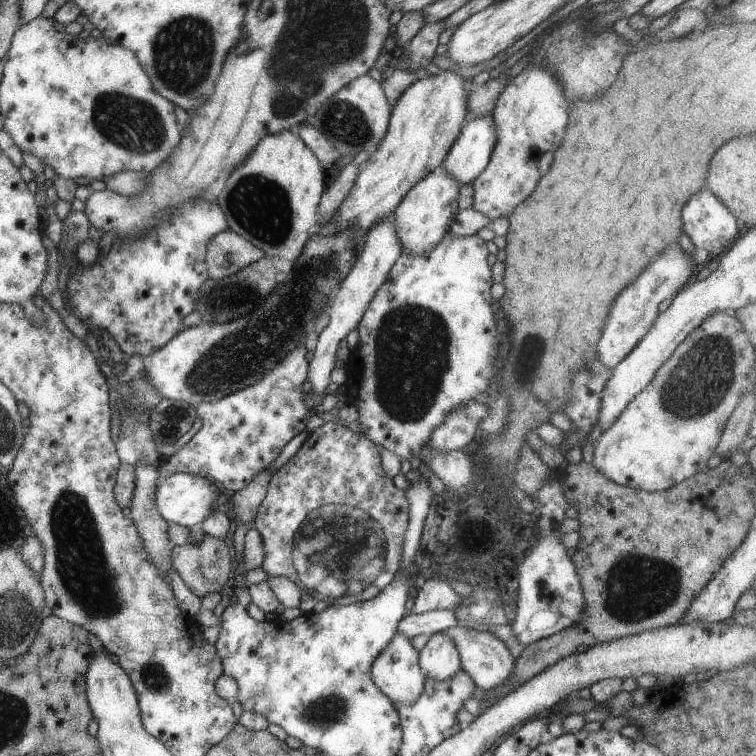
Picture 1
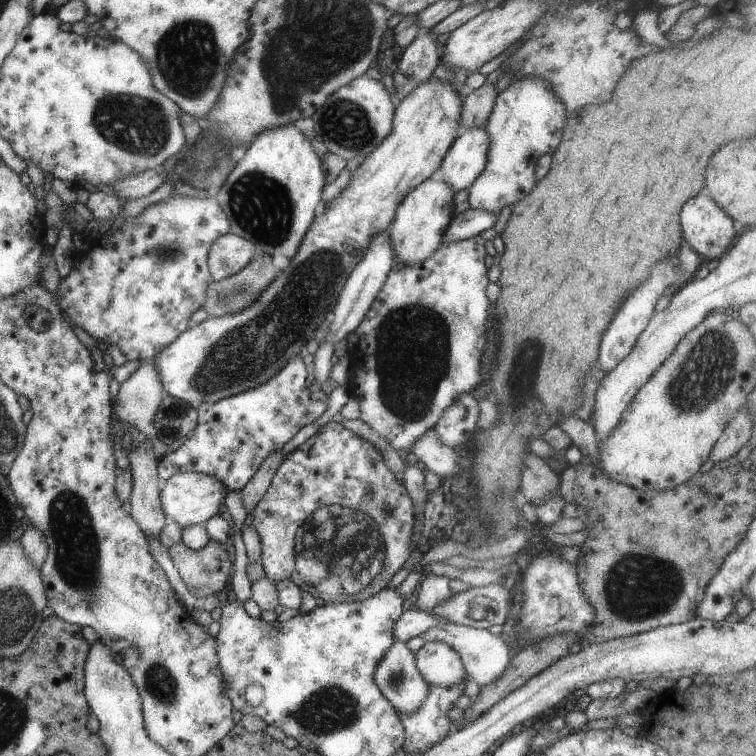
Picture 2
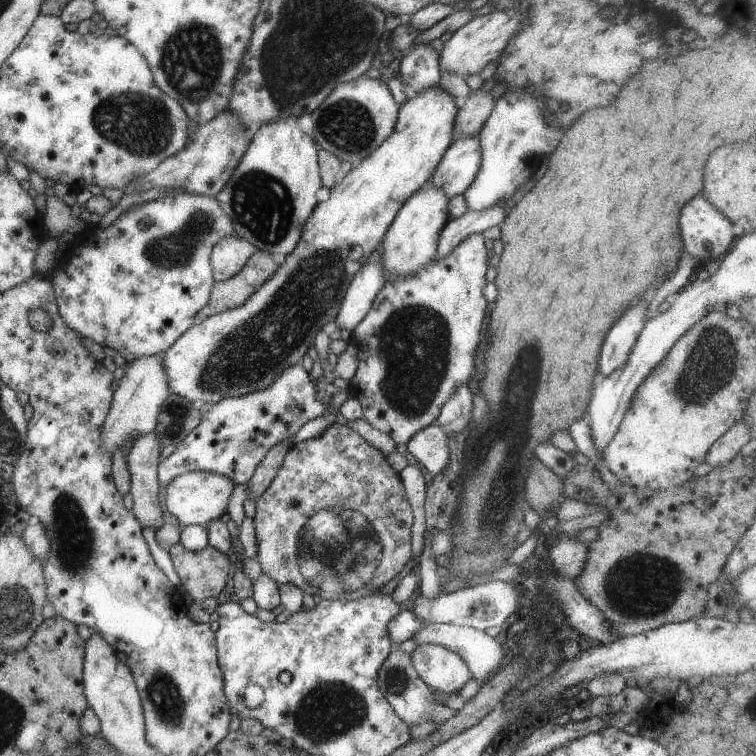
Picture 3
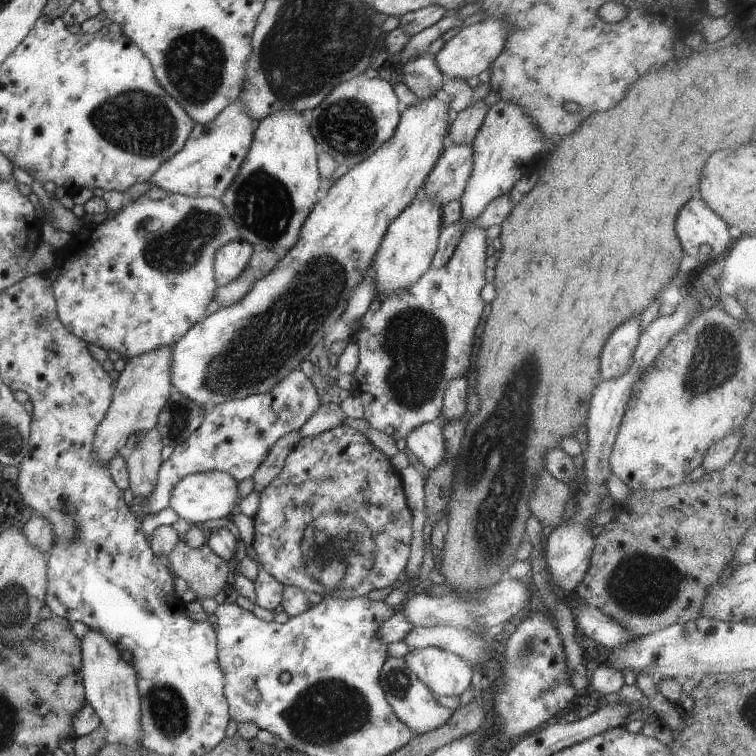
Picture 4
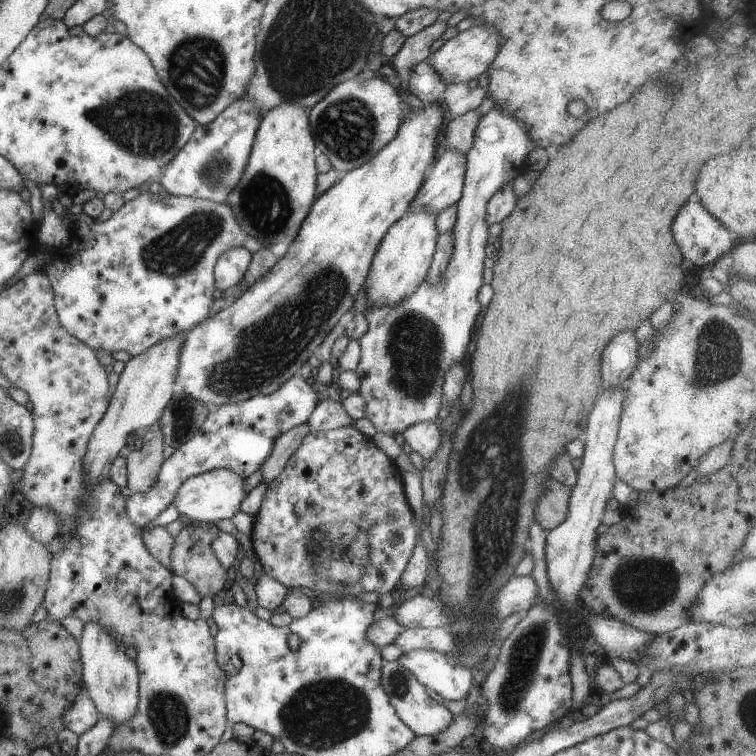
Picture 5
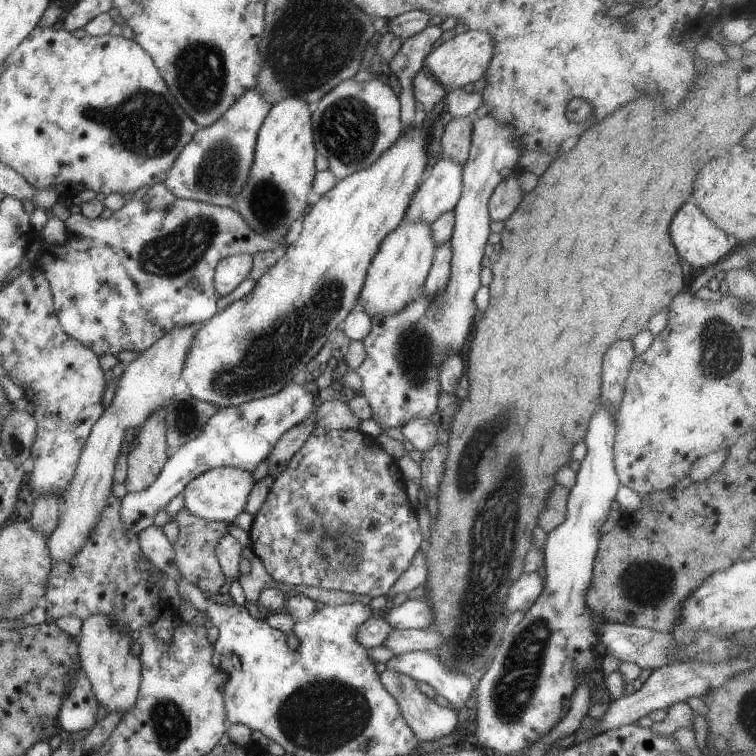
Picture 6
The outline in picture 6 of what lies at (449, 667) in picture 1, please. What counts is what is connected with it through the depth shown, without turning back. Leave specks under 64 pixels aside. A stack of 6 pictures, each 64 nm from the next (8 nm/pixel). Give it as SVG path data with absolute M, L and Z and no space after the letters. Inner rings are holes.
M412 651L389 658L381 667L411 676L417 683L429 685L455 710L464 707L471 696L472 684L467 676L451 672L437 656L430 651Z

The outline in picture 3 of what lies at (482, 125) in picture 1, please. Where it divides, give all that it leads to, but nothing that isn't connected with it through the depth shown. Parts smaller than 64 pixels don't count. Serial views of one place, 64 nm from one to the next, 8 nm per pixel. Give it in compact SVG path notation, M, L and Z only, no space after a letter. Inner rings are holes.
M479 134L452 140L431 174L431 184L439 186L449 199L462 194L479 172L482 152Z

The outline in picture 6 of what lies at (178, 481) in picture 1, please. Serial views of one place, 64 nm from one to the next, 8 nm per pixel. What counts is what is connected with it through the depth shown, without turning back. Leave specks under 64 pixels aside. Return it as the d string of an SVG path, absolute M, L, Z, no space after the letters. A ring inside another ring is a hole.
M216 467L212 470L203 472L195 476L193 480L187 482L186 486L180 491L183 496L183 510L195 518L213 521L231 523L231 520L244 512L243 507L254 486L253 476L247 470L239 468Z

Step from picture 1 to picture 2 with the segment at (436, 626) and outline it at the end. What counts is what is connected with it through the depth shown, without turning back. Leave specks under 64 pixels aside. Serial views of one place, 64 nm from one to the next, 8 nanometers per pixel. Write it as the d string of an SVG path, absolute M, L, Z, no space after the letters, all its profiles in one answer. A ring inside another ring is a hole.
M417 609L405 610L393 624L392 636L395 641L406 643L407 640L419 637L422 633L425 633L427 628L446 622L444 619L433 617L425 611L418 611Z

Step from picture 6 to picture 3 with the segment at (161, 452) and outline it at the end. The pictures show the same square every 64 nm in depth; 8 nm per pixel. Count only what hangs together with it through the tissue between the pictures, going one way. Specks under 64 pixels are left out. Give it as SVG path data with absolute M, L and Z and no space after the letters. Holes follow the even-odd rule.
M154 432L144 434L133 441L133 446L129 450L129 454L125 456L127 462L127 470L130 475L129 494L133 498L133 506L130 510L135 516L135 520L141 524L142 528L151 527L153 530L159 529L164 523L164 508L159 504L159 485L158 465L161 460L159 453L160 442Z

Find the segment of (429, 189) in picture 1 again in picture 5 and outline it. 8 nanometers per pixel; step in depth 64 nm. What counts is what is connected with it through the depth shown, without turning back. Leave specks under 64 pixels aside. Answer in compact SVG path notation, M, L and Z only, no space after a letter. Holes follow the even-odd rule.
M419 208L406 211L387 228L387 233L381 238L372 257L360 293L367 300L368 306L395 306L395 302L401 302L403 298L413 294L419 282L426 278L438 236L435 218L437 218L435 214L429 214L427 210Z

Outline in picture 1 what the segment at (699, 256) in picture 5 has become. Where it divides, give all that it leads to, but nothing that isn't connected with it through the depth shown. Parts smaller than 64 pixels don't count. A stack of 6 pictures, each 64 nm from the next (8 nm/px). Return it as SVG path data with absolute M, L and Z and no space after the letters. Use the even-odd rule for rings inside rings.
M697 192L687 200L687 204L681 210L681 222L683 232L689 237L695 249L705 250L712 257L712 262L733 243L738 232L735 216L727 210L727 206L707 192Z

